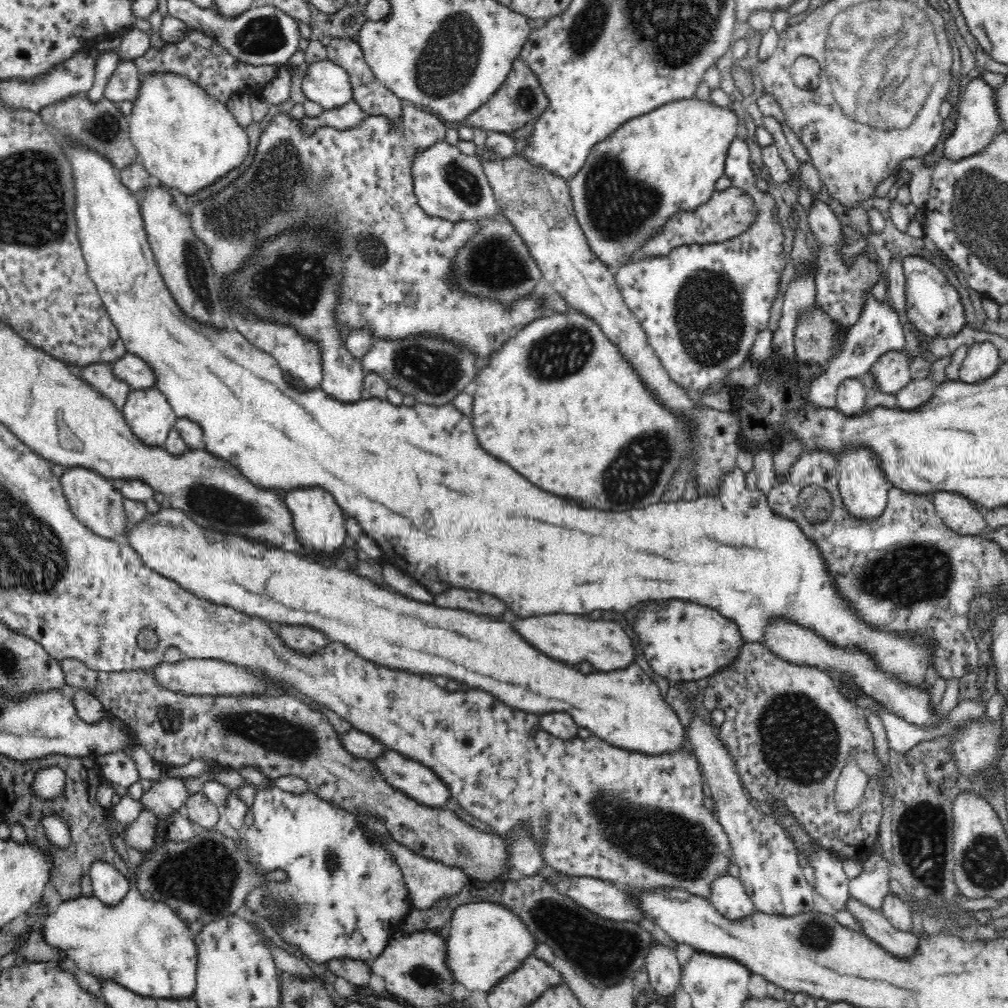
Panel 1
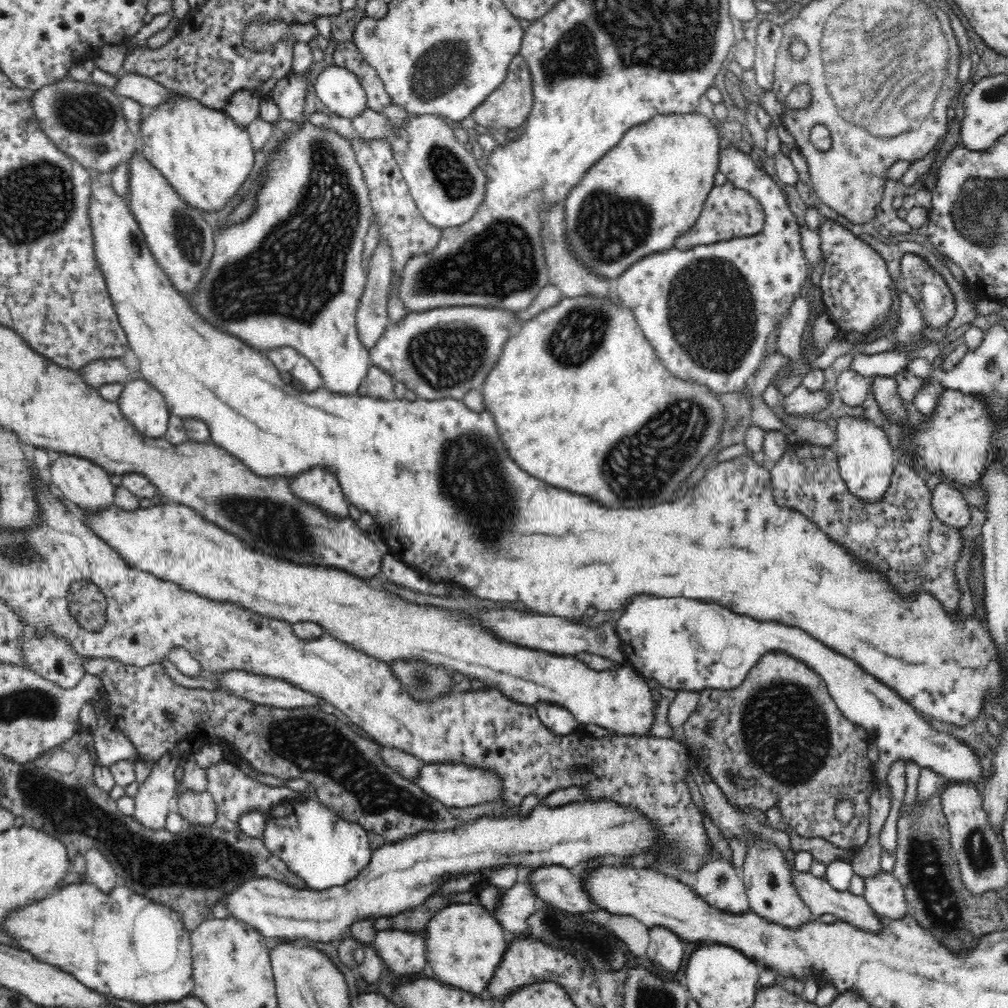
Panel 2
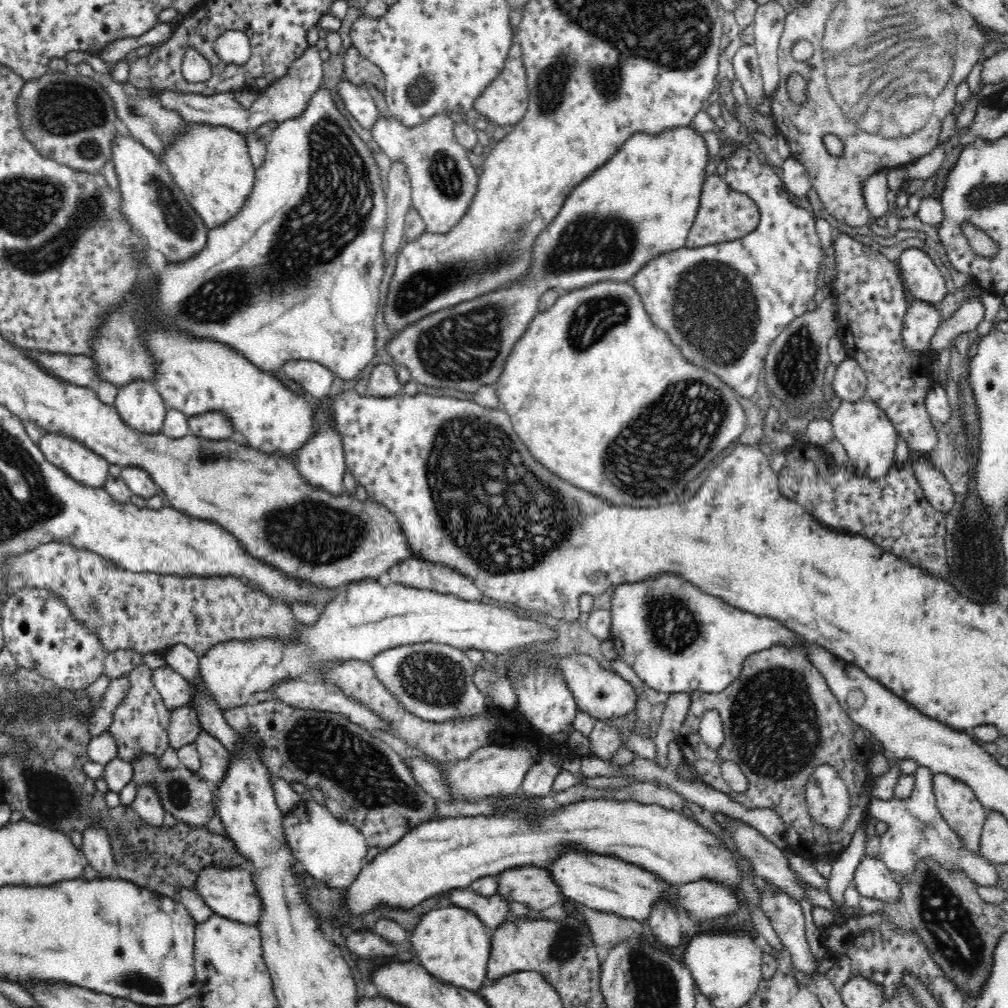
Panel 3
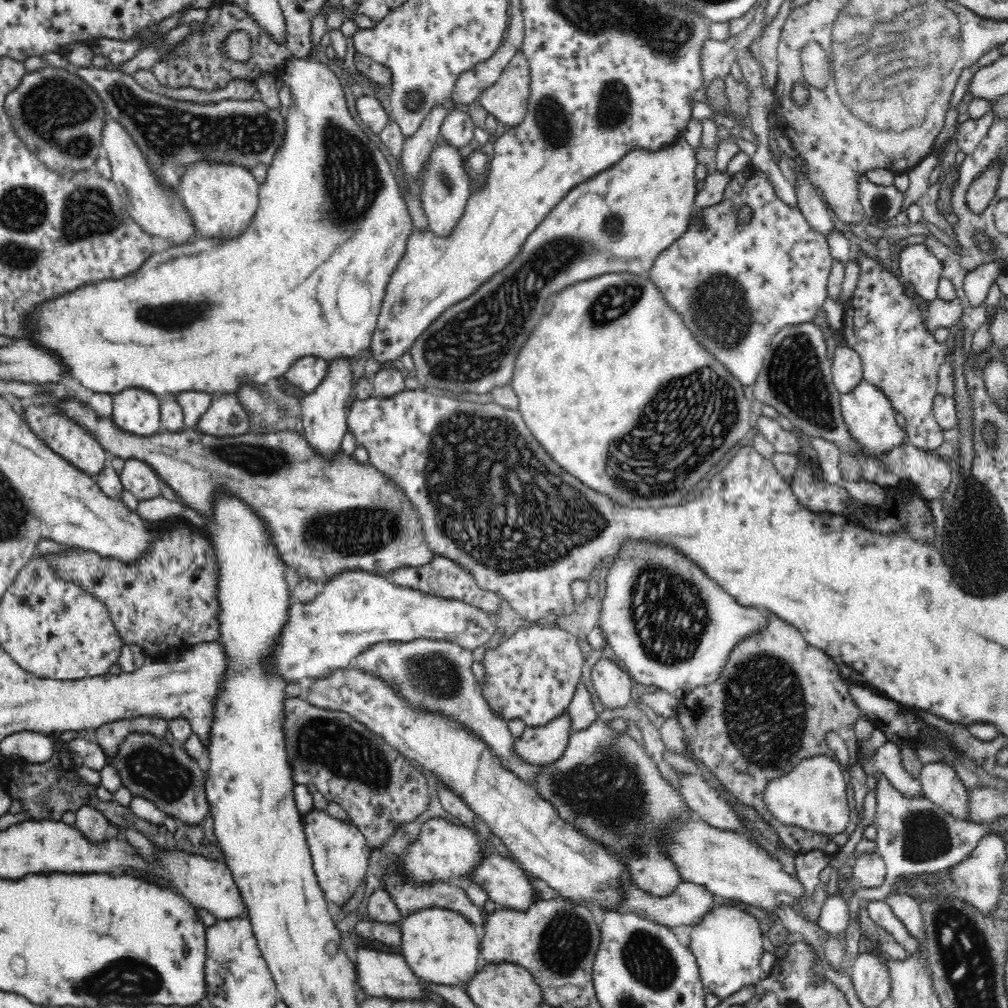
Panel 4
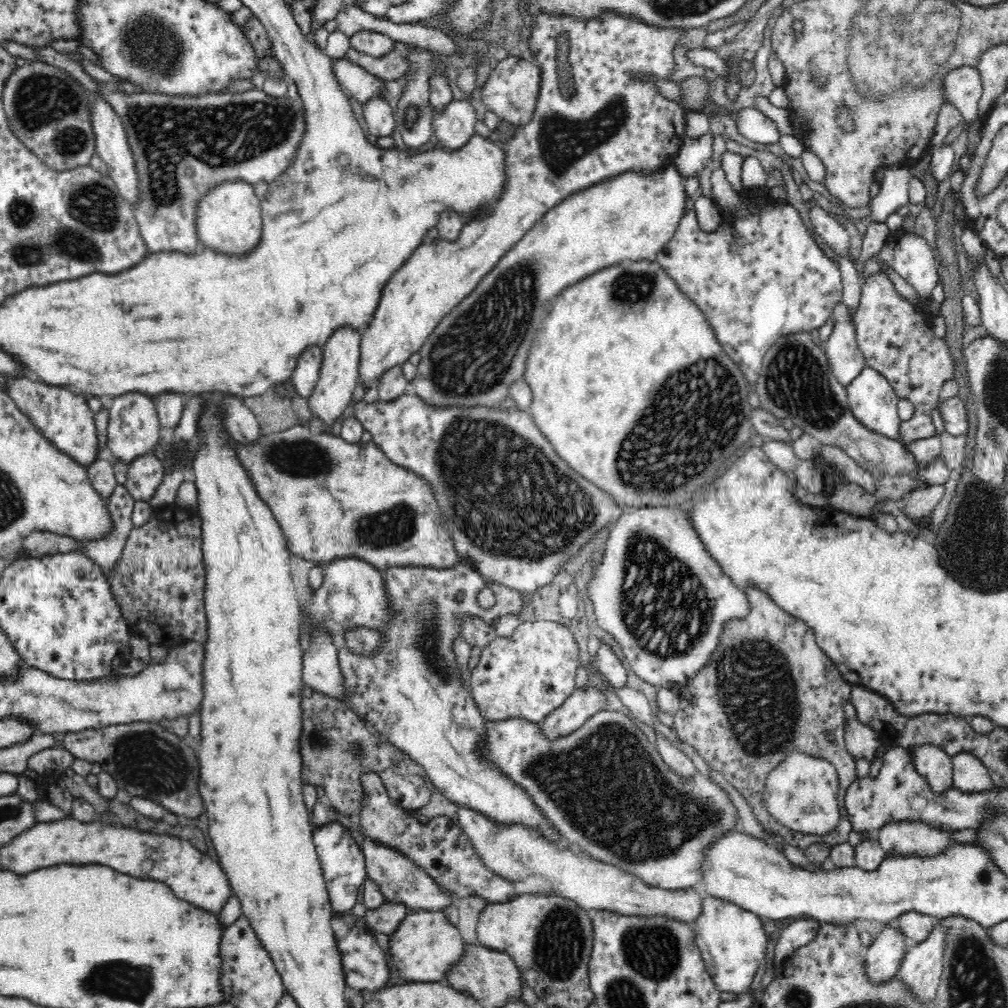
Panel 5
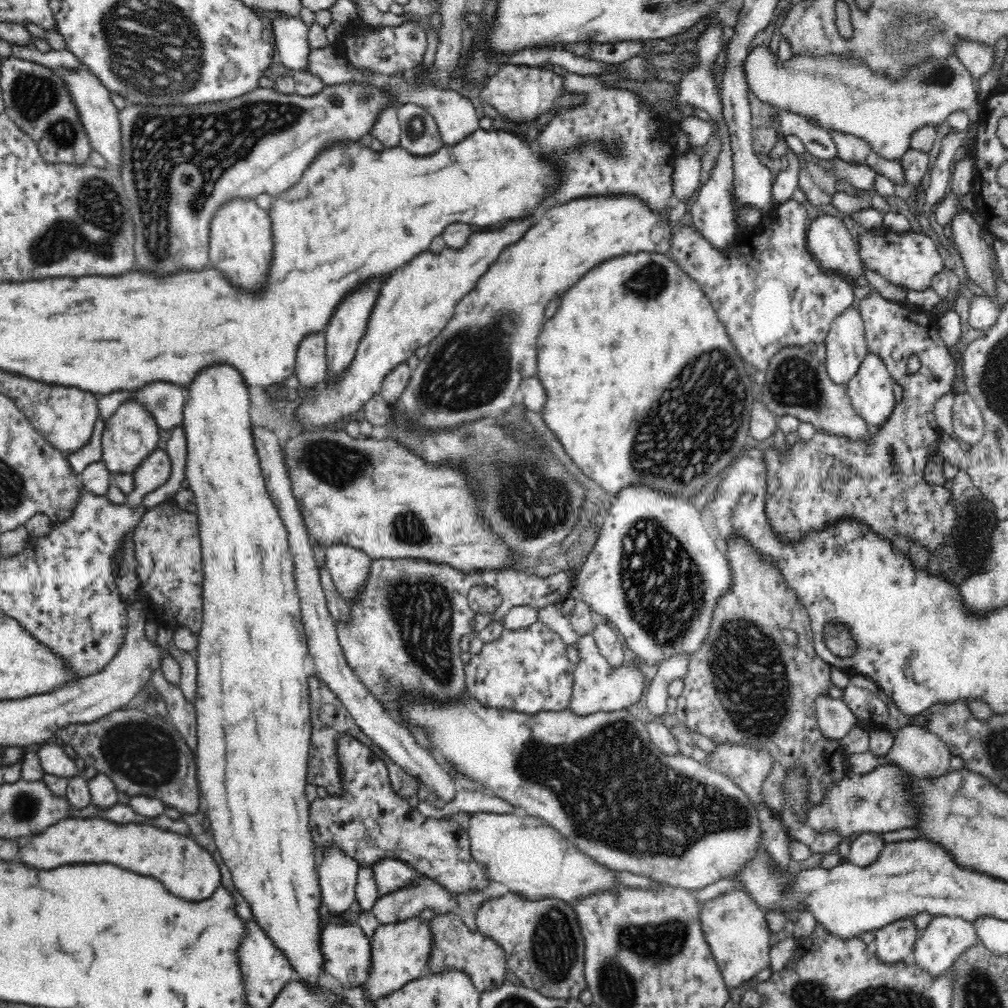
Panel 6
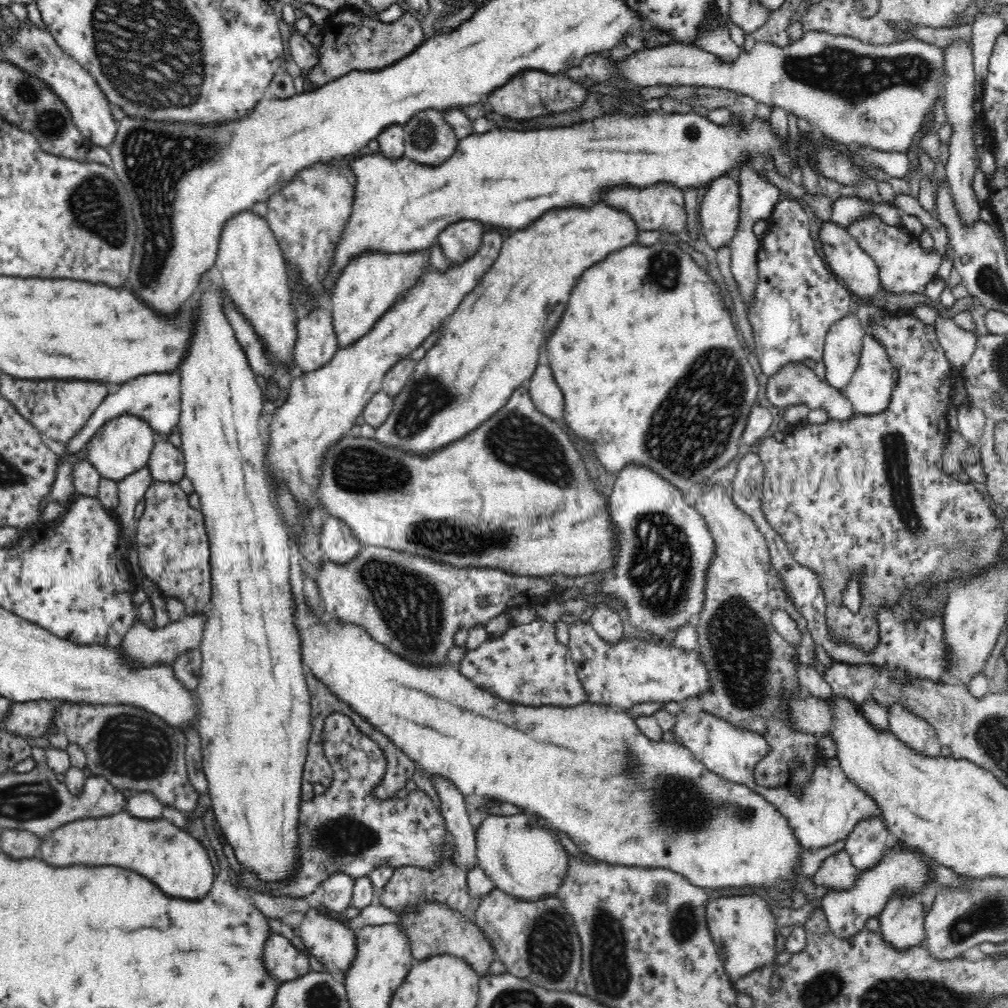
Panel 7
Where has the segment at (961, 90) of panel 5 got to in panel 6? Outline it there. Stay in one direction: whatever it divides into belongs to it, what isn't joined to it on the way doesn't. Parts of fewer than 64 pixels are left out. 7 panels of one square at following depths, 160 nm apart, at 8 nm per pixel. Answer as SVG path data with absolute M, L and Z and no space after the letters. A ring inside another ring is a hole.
M764 45L750 48L742 61L742 72L750 92L768 106L790 114L803 116L815 125L830 132L847 134L868 143L868 149L886 160L898 160L911 149L912 134L924 126L936 126L956 110L966 110L971 122L977 122L982 104L977 102L977 89L971 72L953 54L945 57L924 57L910 65L903 75L880 73L864 59L856 59L848 53L796 53L788 60L780 60L776 52Z

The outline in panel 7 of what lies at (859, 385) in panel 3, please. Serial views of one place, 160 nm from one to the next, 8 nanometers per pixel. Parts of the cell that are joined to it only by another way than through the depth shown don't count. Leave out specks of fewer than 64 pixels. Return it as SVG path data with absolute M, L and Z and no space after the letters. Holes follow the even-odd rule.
M848 314L837 320L825 336L825 380L832 388L842 390L848 386L859 364L864 333L856 315Z

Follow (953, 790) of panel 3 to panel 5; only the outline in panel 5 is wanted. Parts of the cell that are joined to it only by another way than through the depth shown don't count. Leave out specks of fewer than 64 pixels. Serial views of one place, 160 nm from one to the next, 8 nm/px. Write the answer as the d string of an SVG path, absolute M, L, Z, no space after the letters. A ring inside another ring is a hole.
M934 744L910 747L910 760L922 779L934 791L943 791L953 786L952 757Z

